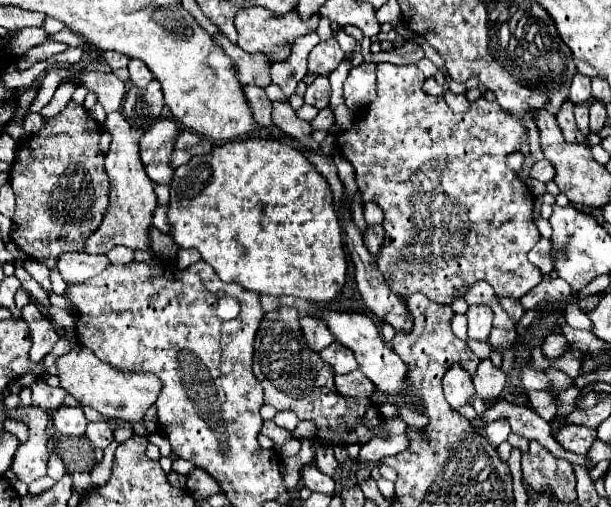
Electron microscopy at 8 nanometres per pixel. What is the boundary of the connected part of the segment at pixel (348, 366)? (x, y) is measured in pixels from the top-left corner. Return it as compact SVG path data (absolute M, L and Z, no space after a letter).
M337 341L331 343L329 347L325 347L321 353L321 359L325 363L329 363L333 367L333 371L339 375L339 373L351 373L357 369L357 361L355 361L355 355L351 353L351 349L339 345Z

